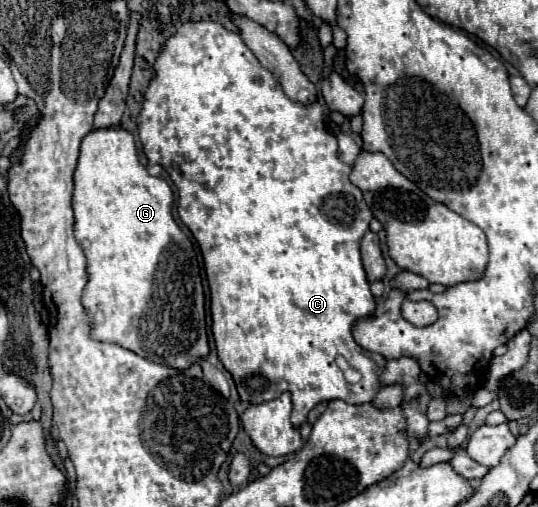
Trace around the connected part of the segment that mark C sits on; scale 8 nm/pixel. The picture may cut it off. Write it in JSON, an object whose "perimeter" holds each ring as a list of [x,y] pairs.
{"perimeter":[[[187,21],[183,23],[175,35],[171,35],[159,49],[159,55],[153,63],[155,75],[149,81],[145,91],[145,101],[141,113],[137,117],[139,139],[143,143],[143,151],[149,159],[149,165],[161,165],[179,193],[179,217],[189,227],[193,237],[199,243],[203,261],[205,261],[205,275],[211,293],[211,331],[217,347],[217,357],[223,367],[231,373],[239,397],[247,403],[265,403],[279,397],[283,391],[289,391],[293,397],[293,423],[301,425],[307,413],[321,401],[343,399],[347,403],[365,403],[371,401],[379,385],[379,375],[385,367],[385,359],[377,353],[363,351],[351,335],[351,325],[357,317],[371,315],[375,309],[375,297],[369,291],[369,283],[361,265],[359,255],[359,241],[369,229],[369,221],[373,219],[367,203],[363,201],[361,191],[349,183],[351,167],[345,165],[337,157],[337,139],[333,133],[325,129],[325,115],[319,101],[311,105],[303,105],[299,101],[291,101],[285,91],[281,89],[279,81],[273,77],[271,71],[259,65],[255,55],[247,49],[243,39],[225,29],[217,21]]]}

